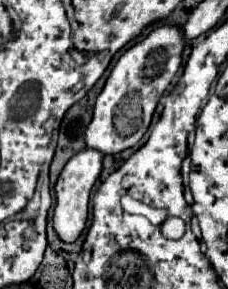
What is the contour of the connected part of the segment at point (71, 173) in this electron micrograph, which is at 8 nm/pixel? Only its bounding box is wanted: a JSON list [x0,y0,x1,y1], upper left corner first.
[53,149,103,243]

